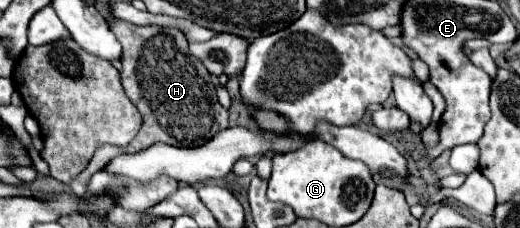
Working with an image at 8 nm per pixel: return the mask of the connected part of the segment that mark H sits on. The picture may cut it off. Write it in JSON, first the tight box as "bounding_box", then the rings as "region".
{"bounding_box":[70,19,229,197],"region":[[[113,19],[109,27],[117,41],[123,45],[121,81],[127,97],[143,117],[143,127],[137,133],[137,139],[129,143],[129,147],[117,149],[113,145],[105,145],[93,155],[91,163],[70,184],[71,191],[79,197],[87,192],[89,180],[97,169],[105,161],[113,159],[113,155],[119,151],[139,151],[157,141],[175,147],[197,147],[209,141],[217,131],[225,129],[229,119],[229,113],[217,99],[209,71],[205,71],[205,65],[189,53],[187,39],[181,31],[163,29],[157,25],[139,27],[119,19]]]}

